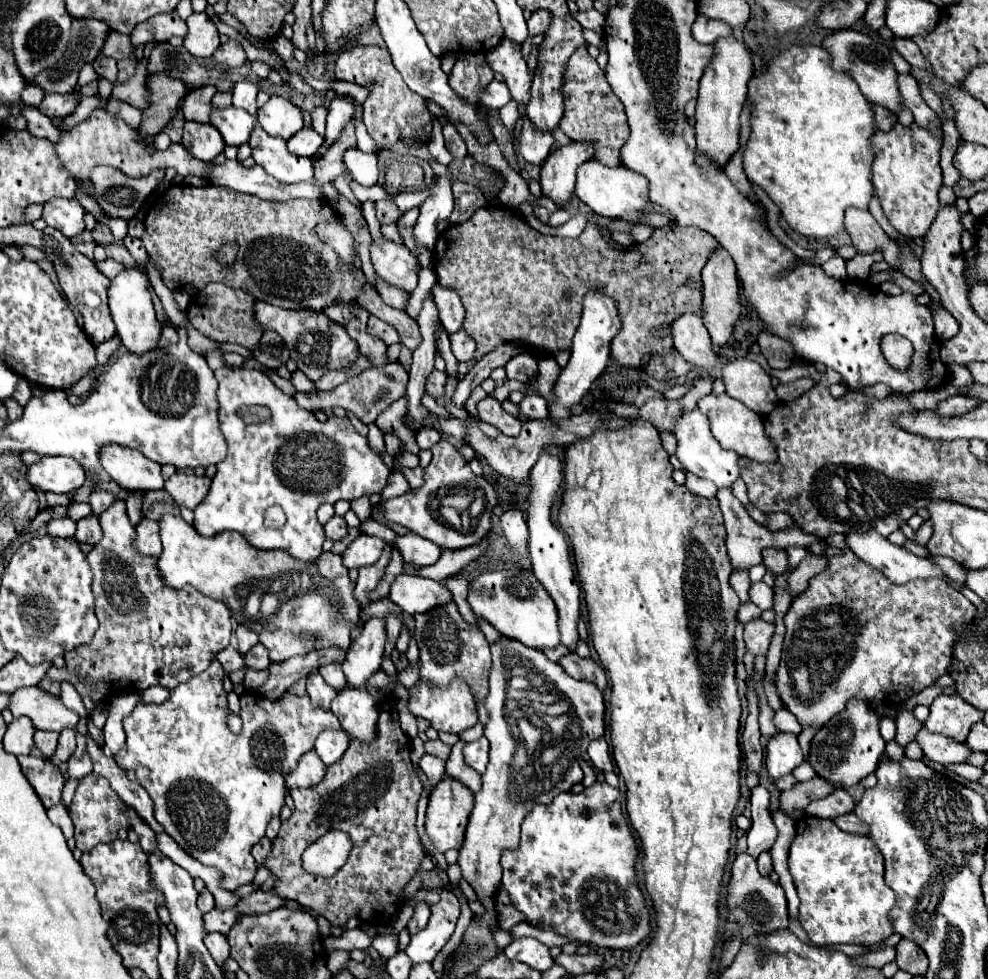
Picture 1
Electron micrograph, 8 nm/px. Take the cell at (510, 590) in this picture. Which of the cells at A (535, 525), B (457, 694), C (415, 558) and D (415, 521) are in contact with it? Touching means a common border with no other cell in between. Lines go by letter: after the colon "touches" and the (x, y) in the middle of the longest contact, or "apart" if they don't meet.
A: touches (553, 603)
B: apart
C: apart
D: apart

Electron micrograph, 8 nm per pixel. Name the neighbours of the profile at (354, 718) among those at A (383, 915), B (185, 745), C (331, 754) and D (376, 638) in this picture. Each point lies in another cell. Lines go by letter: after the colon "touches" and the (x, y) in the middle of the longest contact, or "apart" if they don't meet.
A: touches (376, 729)
B: touches (336, 718)
C: touches (346, 733)
D: touches (355, 687)

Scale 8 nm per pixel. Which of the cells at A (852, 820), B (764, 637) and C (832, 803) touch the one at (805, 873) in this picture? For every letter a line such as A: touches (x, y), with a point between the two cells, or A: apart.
A: touches (848, 832)
B: apart
C: touches (819, 817)

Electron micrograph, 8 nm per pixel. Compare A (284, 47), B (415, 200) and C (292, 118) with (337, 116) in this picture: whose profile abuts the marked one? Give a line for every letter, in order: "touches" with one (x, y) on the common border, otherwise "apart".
A: apart
B: apart
C: apart

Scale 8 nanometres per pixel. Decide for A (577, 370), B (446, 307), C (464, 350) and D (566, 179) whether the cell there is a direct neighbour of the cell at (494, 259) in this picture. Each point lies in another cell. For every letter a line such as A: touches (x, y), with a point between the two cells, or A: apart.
A: touches (581, 314)
B: touches (459, 299)
C: touches (472, 340)
D: apart

